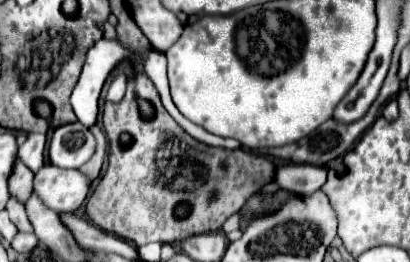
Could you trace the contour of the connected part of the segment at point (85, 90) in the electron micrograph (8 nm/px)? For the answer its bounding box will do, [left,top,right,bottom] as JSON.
[70,39,134,127]

